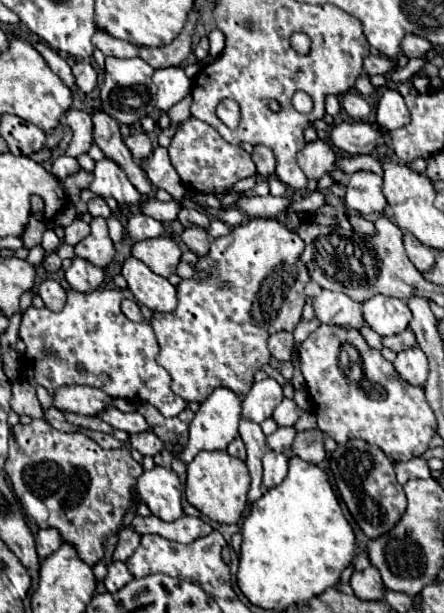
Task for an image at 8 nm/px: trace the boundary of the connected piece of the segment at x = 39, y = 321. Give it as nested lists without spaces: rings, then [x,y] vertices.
[[[96,289],[88,295],[68,291],[68,301],[58,313],[46,307],[28,307],[20,325],[20,339],[26,343],[24,375],[34,385],[44,385],[50,393],[60,385],[90,385],[110,397],[132,403],[146,401],[164,417],[176,417],[186,403],[172,393],[168,371],[156,363],[160,347],[150,325],[154,313],[140,305],[144,321],[134,323],[122,313],[124,299],[136,301],[130,289]]]

